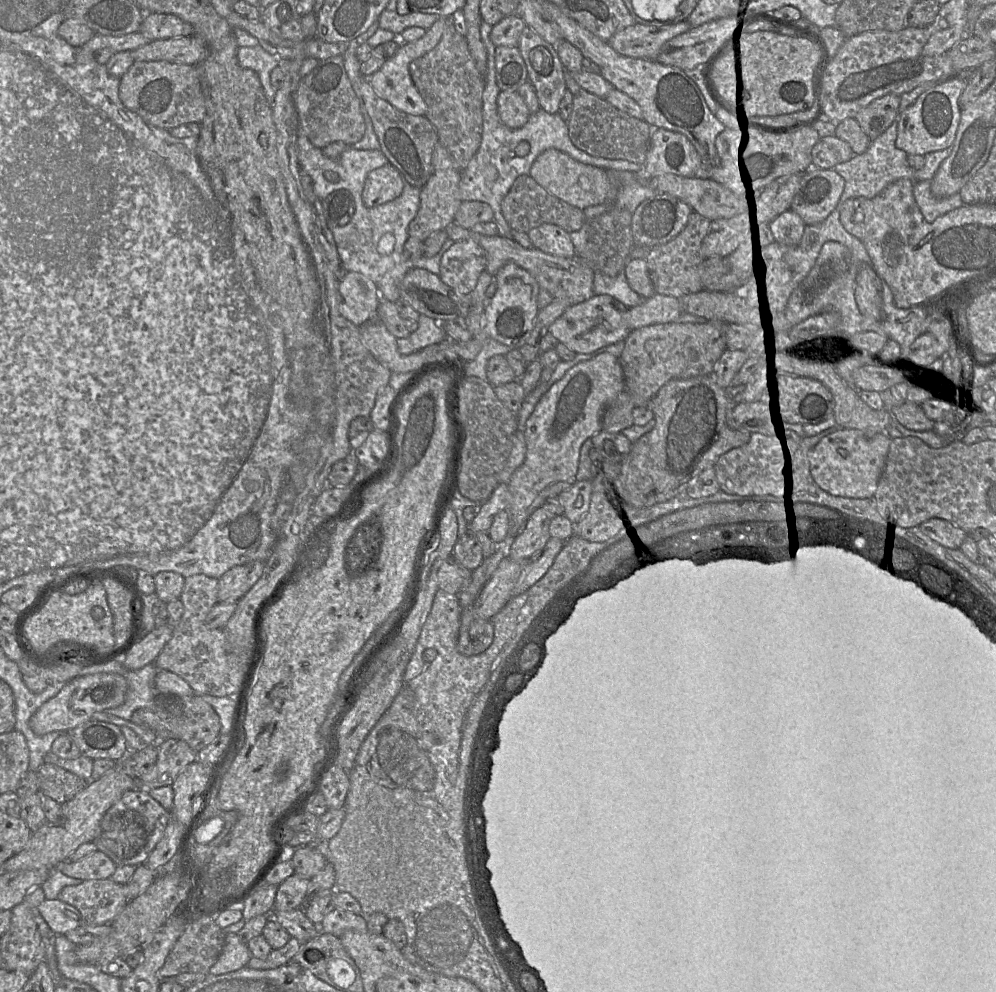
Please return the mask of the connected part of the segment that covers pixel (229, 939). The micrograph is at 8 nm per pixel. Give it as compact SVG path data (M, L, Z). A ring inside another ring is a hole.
M226 933L225 944L216 963L210 968L209 974L221 975L233 972L248 965L251 953L235 933Z

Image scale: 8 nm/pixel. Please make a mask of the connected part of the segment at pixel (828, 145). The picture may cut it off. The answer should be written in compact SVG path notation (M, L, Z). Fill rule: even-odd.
M836 136L822 137L812 149L812 168L834 169L837 164L850 160L854 153L848 143Z

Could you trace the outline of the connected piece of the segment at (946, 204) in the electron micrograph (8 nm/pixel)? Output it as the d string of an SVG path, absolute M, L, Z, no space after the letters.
M931 180L915 181L913 195L923 218L928 223L964 205L959 192L948 197L936 197L933 195Z

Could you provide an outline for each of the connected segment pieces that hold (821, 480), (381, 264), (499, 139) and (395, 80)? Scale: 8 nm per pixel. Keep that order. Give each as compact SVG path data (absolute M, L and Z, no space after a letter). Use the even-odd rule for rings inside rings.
M842 428L824 437L808 455L810 472L815 482L826 492L849 498L874 496L885 466L891 439L883 433L866 437L861 431Z
M404 180L403 191L398 198L375 207L364 205L362 193L360 195L360 187L359 189L358 186L346 188L353 192L355 212L346 225L331 228L345 272L364 274L375 283L381 298L393 303L400 299L400 282L409 270L423 268L439 275L441 258L454 243L450 238L443 243L438 253L432 257L422 256L416 261L404 257L404 244L409 238L408 226L419 210L421 188L414 187Z
M484 21L480 25L481 40L487 51L486 85L482 96L482 138L479 149L471 158L466 168L461 171L459 194L461 201L472 200L489 204L493 210L493 221L498 224L500 234L511 238L512 228L506 222L501 212L502 199L508 193L517 177L529 175L534 161L545 150L554 148L568 154L581 163L605 170L630 171L641 174L643 173L643 165L638 165L627 160L594 157L578 149L572 143L567 124L560 115L558 113L548 113L542 108L531 114L527 123L521 128L511 129L504 125L497 110L497 98L500 89L496 84L496 46L490 40L492 27Z
M440 17L426 30L423 37L413 42L402 43L395 55L387 60L378 71L368 78L374 91L398 110L416 116L426 114L426 103L413 83L409 72L409 65L413 60L423 56L439 43L445 28L445 23L446 18Z

